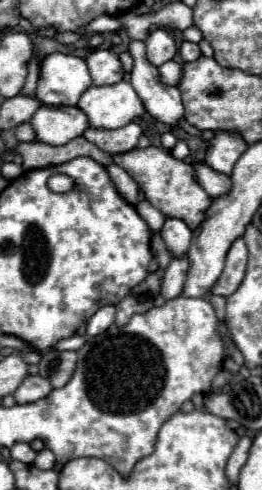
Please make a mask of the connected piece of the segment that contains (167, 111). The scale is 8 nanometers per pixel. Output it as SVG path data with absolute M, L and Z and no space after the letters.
M131 41L129 53L135 61L131 71L131 85L141 97L145 109L167 125L177 125L183 117L181 93L177 87L167 87L159 81L159 71L145 57L145 41Z

